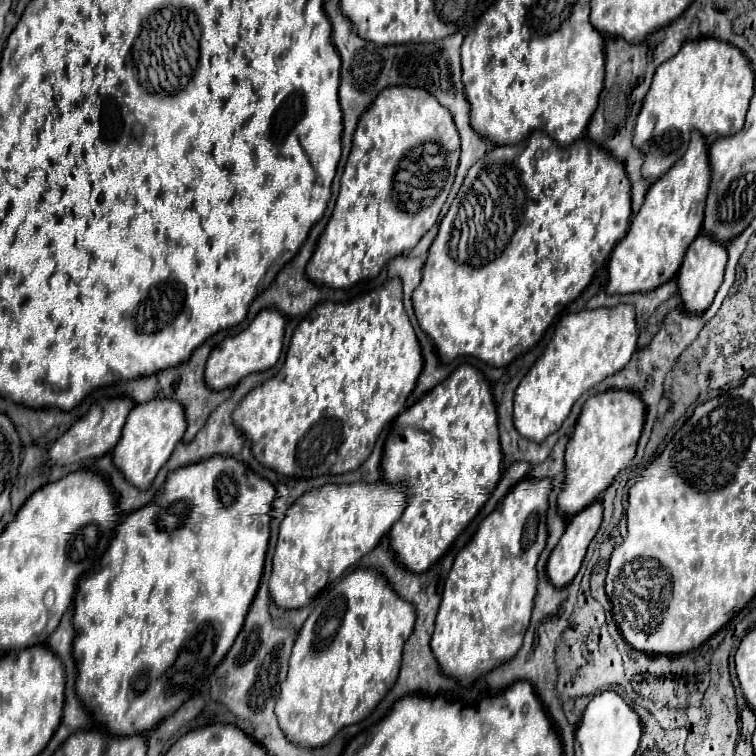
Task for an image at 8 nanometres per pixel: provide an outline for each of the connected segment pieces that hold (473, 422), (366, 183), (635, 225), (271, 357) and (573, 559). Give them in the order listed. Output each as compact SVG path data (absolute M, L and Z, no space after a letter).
M469 364L459 366L447 380L443 380L443 384L437 384L417 404L397 416L385 442L381 466L387 482L407 484L407 508L389 532L391 548L397 552L397 558L401 564L405 564L405 568L425 572L447 552L453 540L475 518L495 490L502 476L501 462L503 454L499 448L499 422L491 386L485 376Z
M415 86L385 88L369 110L359 118L353 134L353 148L341 176L341 190L331 220L327 222L313 258L307 264L311 282L331 288L349 288L359 280L375 278L381 268L395 256L409 252L421 236L435 224L441 206L451 192L459 164L459 134L449 108L441 106L435 96Z
M691 132L691 142L683 158L653 182L641 210L629 226L629 232L615 246L607 268L607 294L651 292L651 288L659 288L659 284L665 284L677 274L687 246L701 232L709 184L711 168L707 156L707 140L701 132Z
M263 308L243 332L239 332L237 336L225 338L211 352L205 366L207 386L215 390L225 390L229 386L235 386L247 374L269 370L271 366L275 366L283 346L283 332L285 332L285 316L277 308Z
M601 502L589 504L585 510L581 510L569 520L565 534L561 536L559 544L555 546L547 562L547 576L553 586L563 588L575 578L585 558L587 546L591 544L601 526L601 520L603 520Z

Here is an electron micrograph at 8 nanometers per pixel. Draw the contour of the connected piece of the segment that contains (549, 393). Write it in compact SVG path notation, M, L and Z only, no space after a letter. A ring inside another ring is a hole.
M623 304L615 308L565 314L557 322L555 334L543 356L533 364L533 368L515 390L515 428L519 428L519 434L535 442L543 442L549 434L561 428L577 398L607 376L619 372L629 362L635 350L635 306Z

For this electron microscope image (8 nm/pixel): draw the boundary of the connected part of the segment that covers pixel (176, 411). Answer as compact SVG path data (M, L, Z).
M157 398L147 404L137 404L123 426L123 436L119 444L113 450L115 466L125 474L127 482L145 490L147 486L151 486L159 468L169 460L173 448L183 438L185 428L187 428L185 412L177 400Z

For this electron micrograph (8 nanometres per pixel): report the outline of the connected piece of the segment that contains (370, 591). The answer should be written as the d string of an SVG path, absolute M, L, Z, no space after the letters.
M357 568L343 576L319 600L297 634L293 654L289 658L289 674L275 706L279 726L287 738L295 744L305 744L307 748L319 748L325 746L341 728L367 718L395 684L401 664L401 650L409 640L413 626L415 608L391 588L383 574L373 568Z

